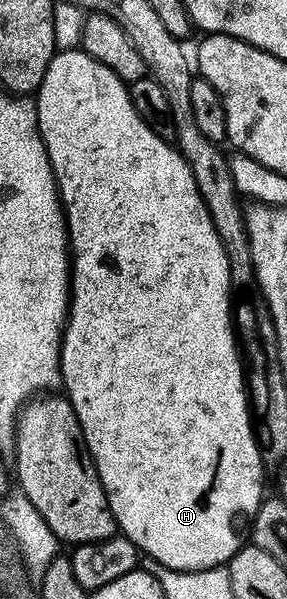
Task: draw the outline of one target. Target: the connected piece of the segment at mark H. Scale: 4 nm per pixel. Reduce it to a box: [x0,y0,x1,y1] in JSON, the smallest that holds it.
[36,50,264,571]

